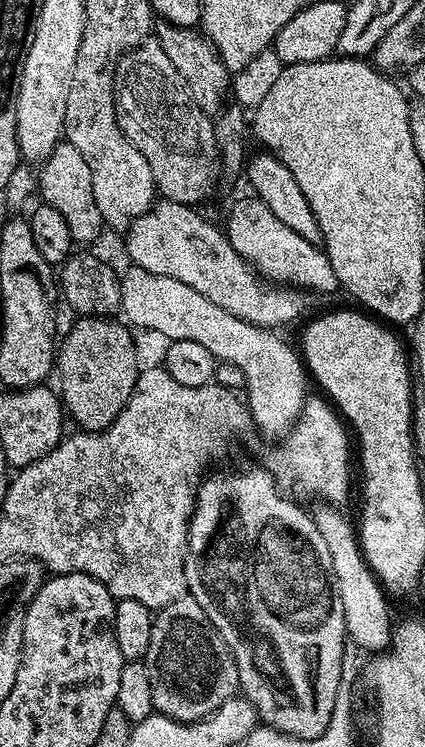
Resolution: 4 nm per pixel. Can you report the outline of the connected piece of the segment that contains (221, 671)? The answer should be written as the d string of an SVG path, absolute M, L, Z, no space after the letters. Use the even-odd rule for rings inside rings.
M184 595L174 602L170 602L165 608L159 609L155 613L152 621L152 629L150 630L150 646L146 657L148 665L148 673L150 674L150 694L152 695L152 707L157 713L171 720L177 720L183 724L193 724L196 720L205 720L212 712L218 710L218 706L222 706L222 702L233 699L240 692L240 679L238 678L238 666L234 654L230 650L230 646L226 646L226 642L222 638L222 634L218 634L216 627L210 622L210 618L206 618L206 610L202 610L202 606L198 606L198 602L190 595Z

